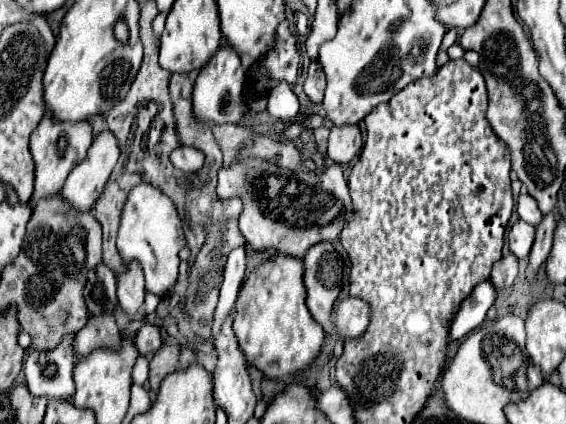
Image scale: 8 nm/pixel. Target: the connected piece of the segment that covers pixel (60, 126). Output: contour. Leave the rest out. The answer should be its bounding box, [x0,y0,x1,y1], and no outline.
[29,114,93,206]

